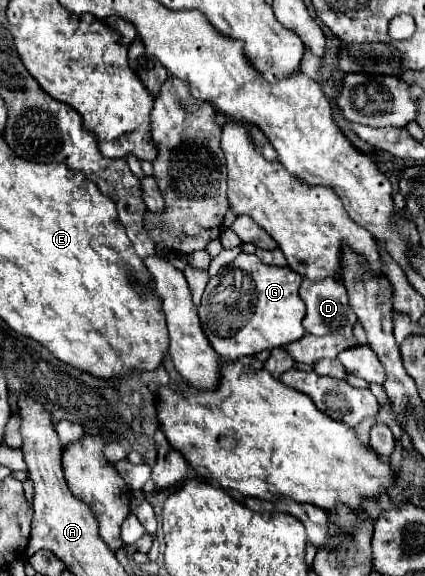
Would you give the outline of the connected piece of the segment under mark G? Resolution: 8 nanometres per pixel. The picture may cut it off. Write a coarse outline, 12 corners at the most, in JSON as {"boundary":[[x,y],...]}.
{"boundary":[[237,255],[209,279],[203,331],[225,361],[305,335],[303,277]]}

